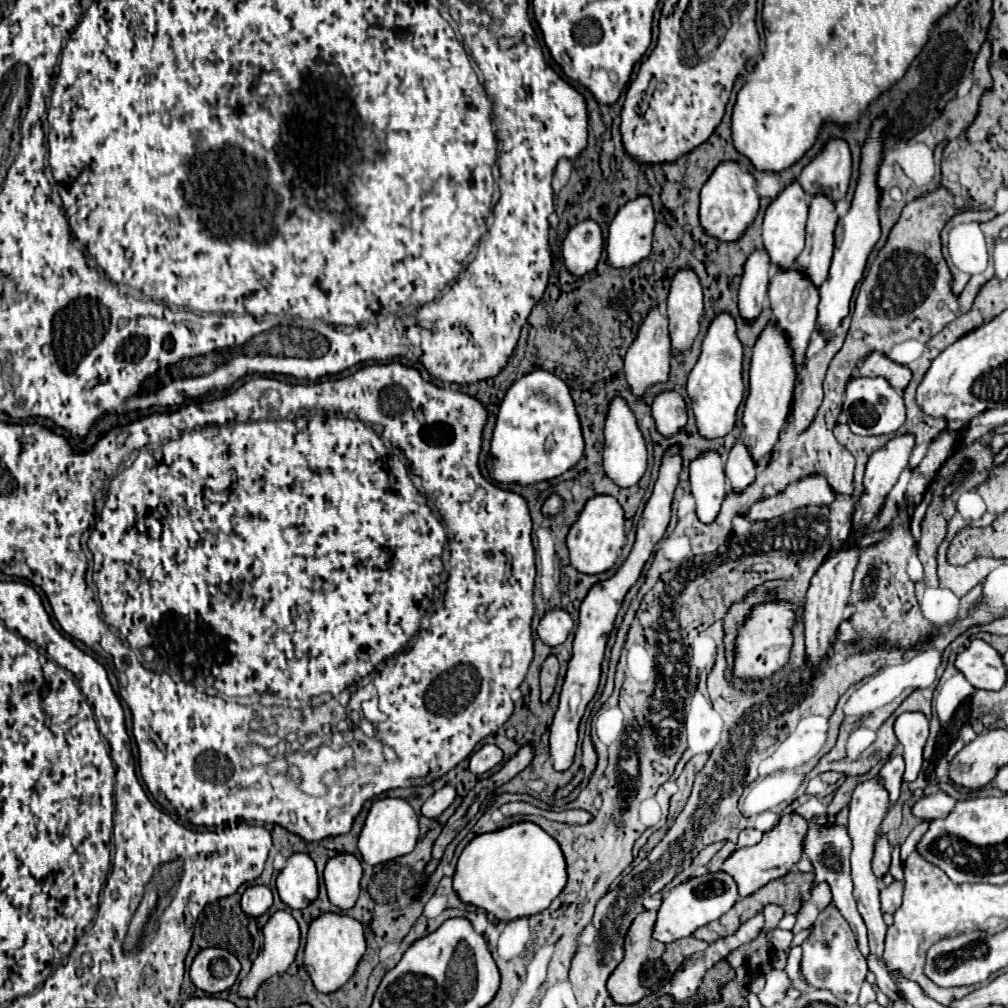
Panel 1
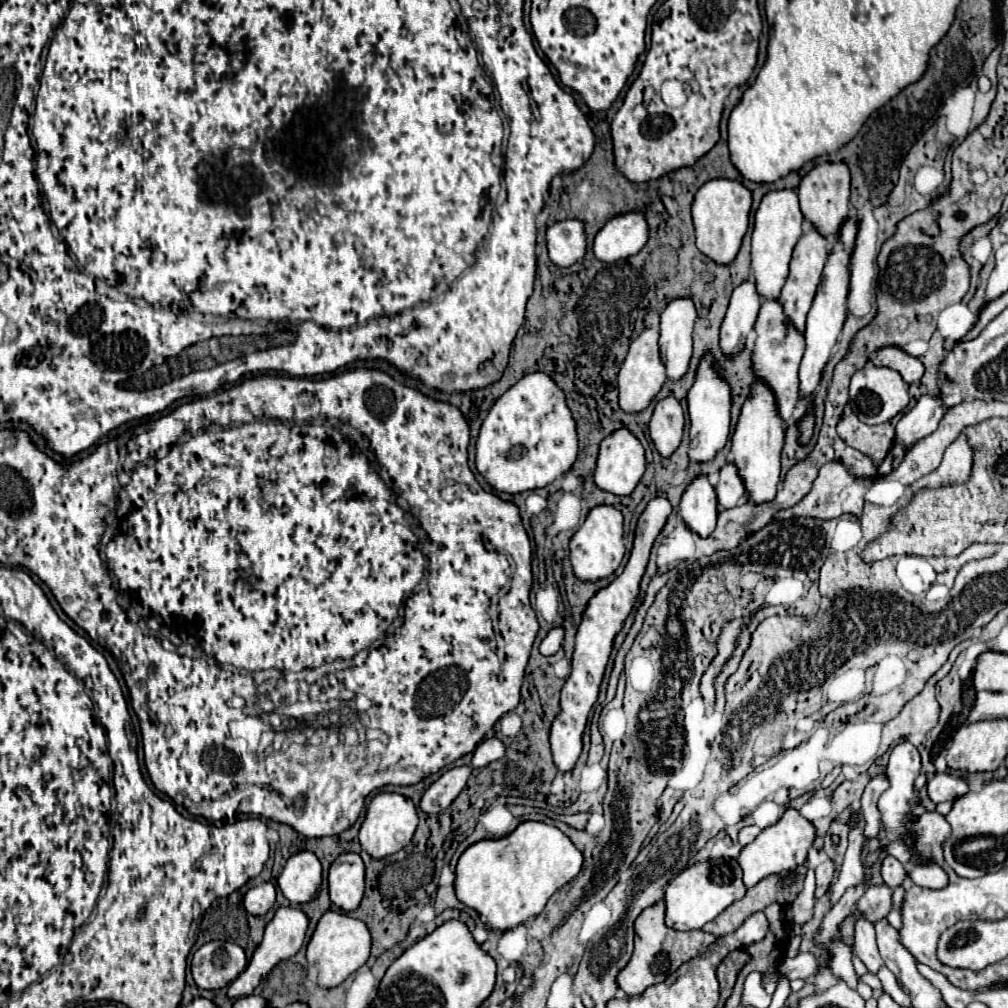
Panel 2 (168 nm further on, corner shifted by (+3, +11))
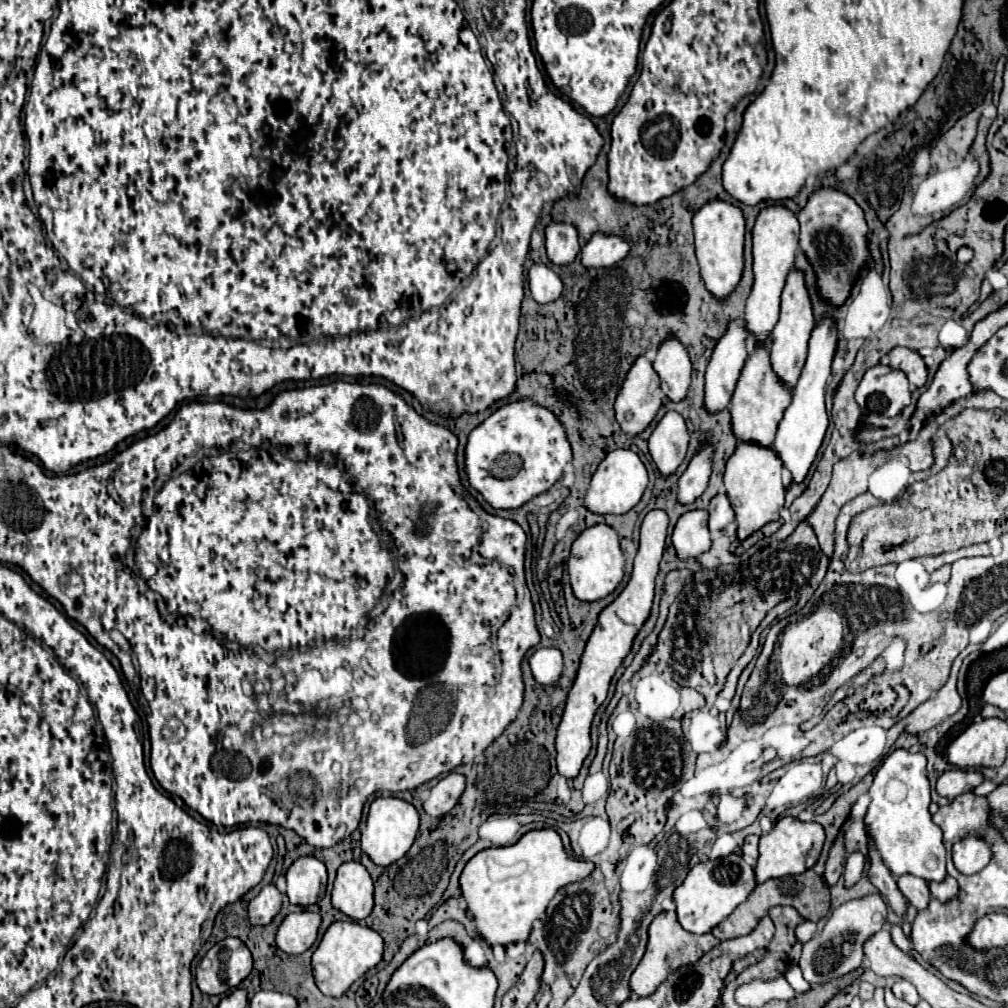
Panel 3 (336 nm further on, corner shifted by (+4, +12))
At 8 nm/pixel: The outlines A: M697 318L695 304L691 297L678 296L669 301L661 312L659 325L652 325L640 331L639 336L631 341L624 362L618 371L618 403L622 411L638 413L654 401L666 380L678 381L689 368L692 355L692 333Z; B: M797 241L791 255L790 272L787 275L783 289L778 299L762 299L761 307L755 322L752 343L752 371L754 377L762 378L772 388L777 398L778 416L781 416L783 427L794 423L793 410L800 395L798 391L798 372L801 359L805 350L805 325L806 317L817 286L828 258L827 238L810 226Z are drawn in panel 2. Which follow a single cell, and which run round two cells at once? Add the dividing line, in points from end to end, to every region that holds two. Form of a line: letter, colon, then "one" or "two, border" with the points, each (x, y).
A: two, border (658, 325), (658, 347), (661, 362), (664, 365), (665, 374), (668, 379)
B: two, border (779, 297), (784, 314), (803, 333)

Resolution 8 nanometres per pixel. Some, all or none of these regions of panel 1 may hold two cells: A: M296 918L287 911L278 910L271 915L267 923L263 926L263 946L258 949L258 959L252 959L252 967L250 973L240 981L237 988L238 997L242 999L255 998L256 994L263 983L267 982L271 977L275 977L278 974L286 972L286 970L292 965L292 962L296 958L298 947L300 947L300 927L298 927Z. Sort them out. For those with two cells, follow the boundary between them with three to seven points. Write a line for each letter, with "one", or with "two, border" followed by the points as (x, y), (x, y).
A: one

